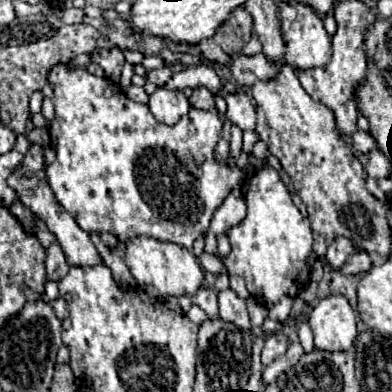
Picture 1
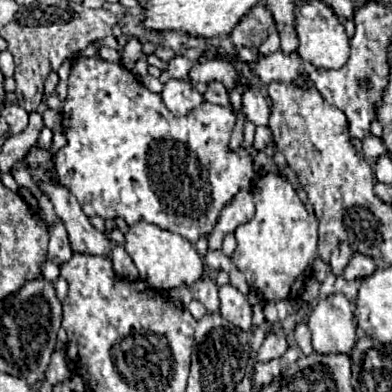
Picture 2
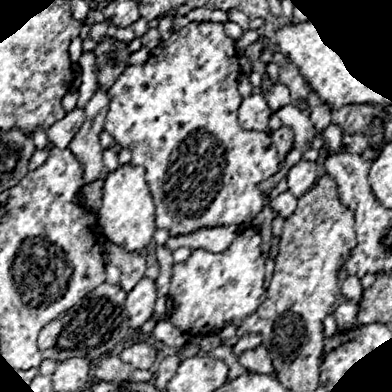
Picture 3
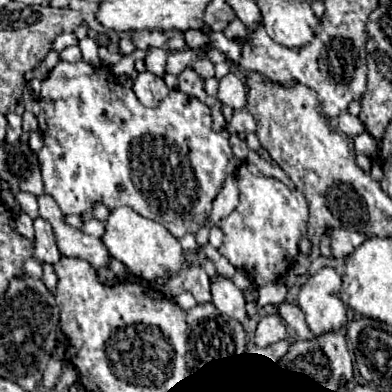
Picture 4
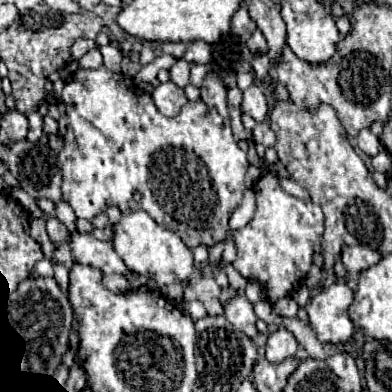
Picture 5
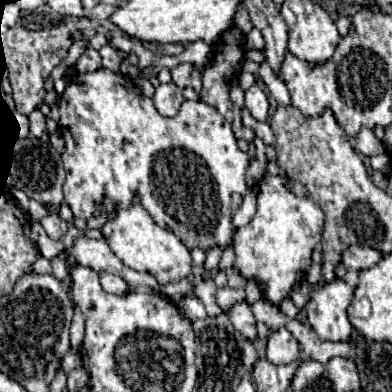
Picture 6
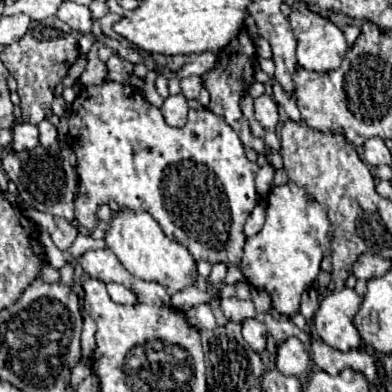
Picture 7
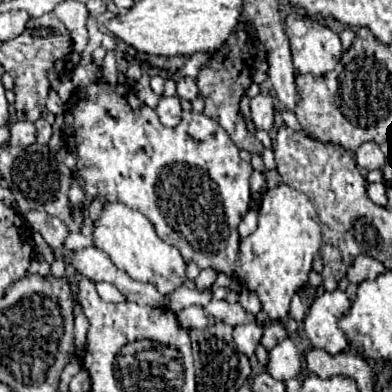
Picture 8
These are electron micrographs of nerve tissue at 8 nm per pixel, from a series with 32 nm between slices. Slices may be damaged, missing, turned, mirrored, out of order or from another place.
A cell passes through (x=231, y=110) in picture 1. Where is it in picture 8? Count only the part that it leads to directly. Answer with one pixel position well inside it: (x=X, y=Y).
(x=262, y=107)

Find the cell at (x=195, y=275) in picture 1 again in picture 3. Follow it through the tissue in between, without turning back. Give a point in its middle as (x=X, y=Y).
(x=127, y=219)

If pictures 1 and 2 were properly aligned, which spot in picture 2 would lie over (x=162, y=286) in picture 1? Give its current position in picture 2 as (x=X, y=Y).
(x=163, y=277)

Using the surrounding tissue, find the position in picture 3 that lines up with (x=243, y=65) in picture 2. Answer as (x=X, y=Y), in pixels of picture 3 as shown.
(x=321, y=138)

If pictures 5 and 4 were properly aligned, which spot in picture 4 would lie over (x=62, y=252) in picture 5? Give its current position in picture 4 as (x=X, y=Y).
(x=48, y=248)

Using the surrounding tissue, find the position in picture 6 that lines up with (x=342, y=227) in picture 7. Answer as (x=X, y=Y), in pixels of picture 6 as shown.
(x=333, y=217)

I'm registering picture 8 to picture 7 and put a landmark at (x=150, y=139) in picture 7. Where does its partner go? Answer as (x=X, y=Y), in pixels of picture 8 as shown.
(x=144, y=139)

